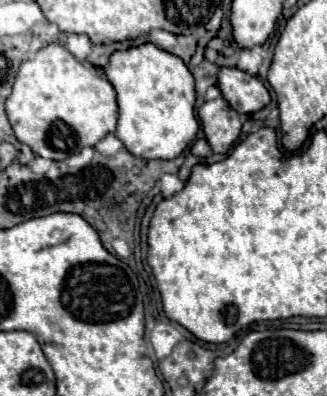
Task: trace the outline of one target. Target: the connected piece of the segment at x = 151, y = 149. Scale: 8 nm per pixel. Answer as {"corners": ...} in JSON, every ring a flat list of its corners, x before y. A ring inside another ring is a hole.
{"corners":[[147,42,123,52,113,52,109,58,109,66,105,68,105,76,117,92,119,120,115,136,133,156,139,156,143,160,171,160,177,158,195,140,199,130,199,122,195,118,195,80,181,58]]}

